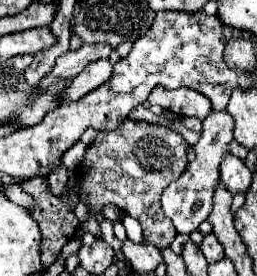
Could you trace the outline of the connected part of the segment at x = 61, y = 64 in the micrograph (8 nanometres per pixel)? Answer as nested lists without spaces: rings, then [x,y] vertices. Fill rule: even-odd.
[[[83,45],[81,49],[77,51],[67,51],[63,53],[57,61],[55,61],[55,67],[51,69],[51,73],[47,73],[39,85],[35,87],[35,91],[45,91],[49,85],[53,85],[57,79],[73,79],[75,75],[79,75],[83,71],[83,67],[91,61],[97,61],[97,59],[103,59],[103,57],[109,57],[113,47],[107,47],[107,45]]]

